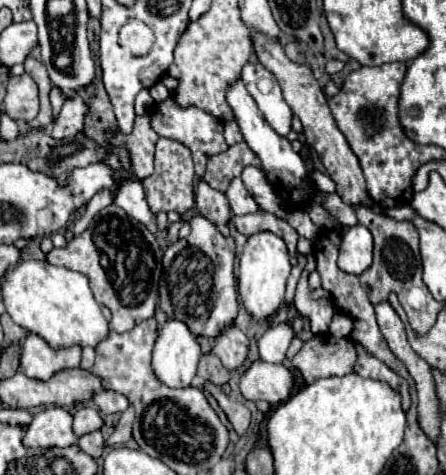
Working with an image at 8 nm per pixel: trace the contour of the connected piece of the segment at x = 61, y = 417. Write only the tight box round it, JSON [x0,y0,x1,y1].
[24,408,76,448]

